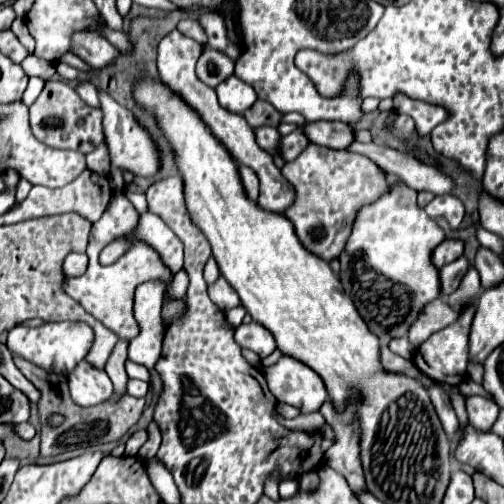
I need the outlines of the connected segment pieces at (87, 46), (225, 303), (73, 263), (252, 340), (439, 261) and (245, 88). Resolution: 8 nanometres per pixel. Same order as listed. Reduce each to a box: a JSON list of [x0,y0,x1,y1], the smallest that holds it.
[[74,33,120,69],[208,277,242,311],[64,253,88,277],[234,321,276,359],[432,239,464,269],[216,75,258,113]]

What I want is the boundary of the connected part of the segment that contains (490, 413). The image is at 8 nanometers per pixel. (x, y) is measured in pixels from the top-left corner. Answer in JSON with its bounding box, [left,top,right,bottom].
[466,395,498,431]

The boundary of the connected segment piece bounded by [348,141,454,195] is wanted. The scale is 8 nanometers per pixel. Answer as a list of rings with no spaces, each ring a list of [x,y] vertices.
[[[354,141],[348,151],[366,155],[370,161],[374,161],[382,171],[398,175],[402,181],[406,181],[416,191],[430,191],[434,195],[448,195],[452,189],[452,179],[442,175],[438,169],[416,161],[414,157],[400,153],[396,149],[390,149],[386,145],[378,143],[358,143]]]

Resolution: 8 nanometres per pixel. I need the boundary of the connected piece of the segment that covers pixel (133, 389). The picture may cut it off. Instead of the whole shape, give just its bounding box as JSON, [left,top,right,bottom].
[126,379,148,397]

